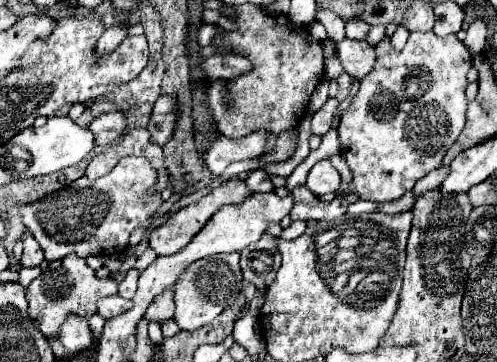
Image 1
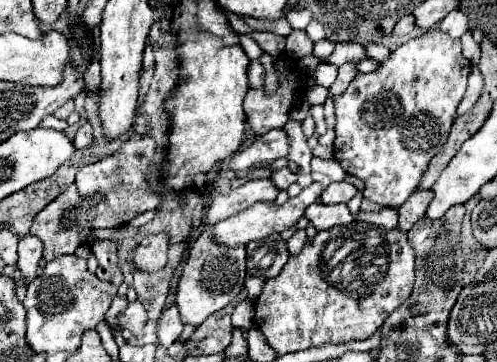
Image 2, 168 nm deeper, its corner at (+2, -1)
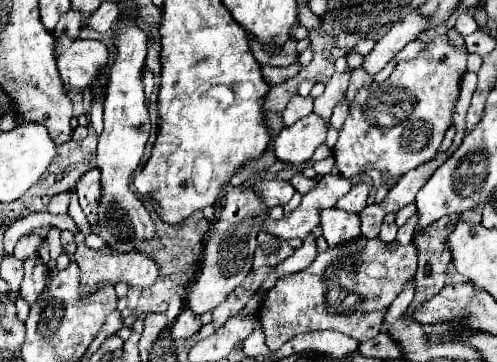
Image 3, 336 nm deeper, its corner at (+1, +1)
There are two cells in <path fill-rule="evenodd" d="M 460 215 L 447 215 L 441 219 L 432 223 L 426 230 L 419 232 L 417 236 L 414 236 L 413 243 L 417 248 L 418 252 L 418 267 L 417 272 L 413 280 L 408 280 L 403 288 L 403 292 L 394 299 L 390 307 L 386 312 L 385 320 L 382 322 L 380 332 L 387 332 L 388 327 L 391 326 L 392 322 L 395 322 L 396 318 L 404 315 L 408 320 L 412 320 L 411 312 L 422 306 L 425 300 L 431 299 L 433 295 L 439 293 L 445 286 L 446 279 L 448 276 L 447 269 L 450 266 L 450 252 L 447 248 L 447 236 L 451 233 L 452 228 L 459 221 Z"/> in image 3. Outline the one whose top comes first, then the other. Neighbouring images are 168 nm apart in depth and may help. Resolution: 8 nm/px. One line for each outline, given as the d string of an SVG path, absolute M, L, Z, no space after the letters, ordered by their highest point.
M447 215L432 223L426 230L414 236L413 243L418 252L416 292L411 305L405 313L412 320L411 312L422 306L445 286L450 266L450 252L447 248L447 236L459 221L460 215Z
M416 279L408 280L403 288L403 292L394 299L390 307L386 312L385 320L382 322L380 332L387 332L388 327L391 326L392 322L395 322L396 318L404 315L407 312L409 305L411 305L416 292Z

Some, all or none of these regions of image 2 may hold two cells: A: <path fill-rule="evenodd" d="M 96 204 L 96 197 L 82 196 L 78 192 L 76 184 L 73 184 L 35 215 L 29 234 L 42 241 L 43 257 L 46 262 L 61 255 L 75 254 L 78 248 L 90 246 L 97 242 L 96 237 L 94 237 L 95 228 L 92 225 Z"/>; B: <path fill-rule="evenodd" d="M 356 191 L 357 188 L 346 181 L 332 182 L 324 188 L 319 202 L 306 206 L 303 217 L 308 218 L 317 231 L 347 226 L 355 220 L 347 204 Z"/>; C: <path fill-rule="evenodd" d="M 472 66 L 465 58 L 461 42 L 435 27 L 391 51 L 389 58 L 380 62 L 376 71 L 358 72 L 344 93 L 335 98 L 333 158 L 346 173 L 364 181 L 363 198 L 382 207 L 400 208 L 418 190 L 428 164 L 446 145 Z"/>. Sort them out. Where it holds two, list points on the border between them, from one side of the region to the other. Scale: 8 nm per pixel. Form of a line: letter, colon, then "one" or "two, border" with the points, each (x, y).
A: one
B: two, border (319, 202), (344, 202), (346, 204)
C: one

